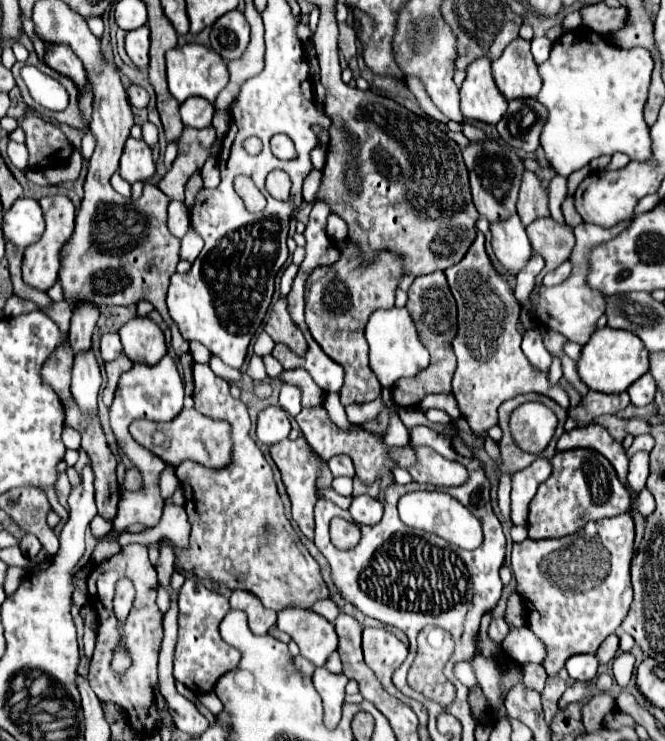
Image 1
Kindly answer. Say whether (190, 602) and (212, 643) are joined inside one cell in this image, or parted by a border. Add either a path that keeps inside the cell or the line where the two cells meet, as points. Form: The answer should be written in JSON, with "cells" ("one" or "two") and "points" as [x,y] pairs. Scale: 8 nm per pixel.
{"cells":"one","points":[[192,645]]}

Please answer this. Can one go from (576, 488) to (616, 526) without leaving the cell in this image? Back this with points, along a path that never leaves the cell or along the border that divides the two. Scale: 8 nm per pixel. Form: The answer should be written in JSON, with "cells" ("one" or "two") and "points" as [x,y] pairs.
{"cells":"two","points":[[529,538],[538,541],[574,535],[589,521],[600,521],[631,512]]}

